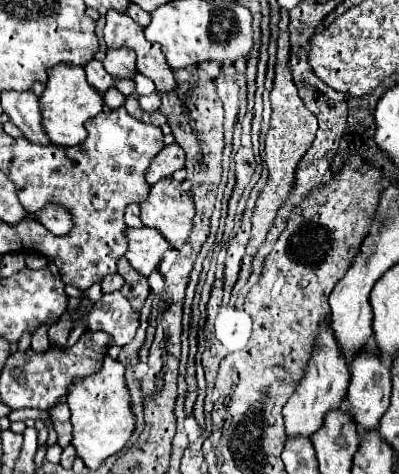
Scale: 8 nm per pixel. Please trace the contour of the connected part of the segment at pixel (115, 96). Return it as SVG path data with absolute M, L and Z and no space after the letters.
M111 88L111 90L105 94L105 104L107 104L111 110L121 108L123 102L125 102L125 96L123 96L119 90L113 90L113 88Z

